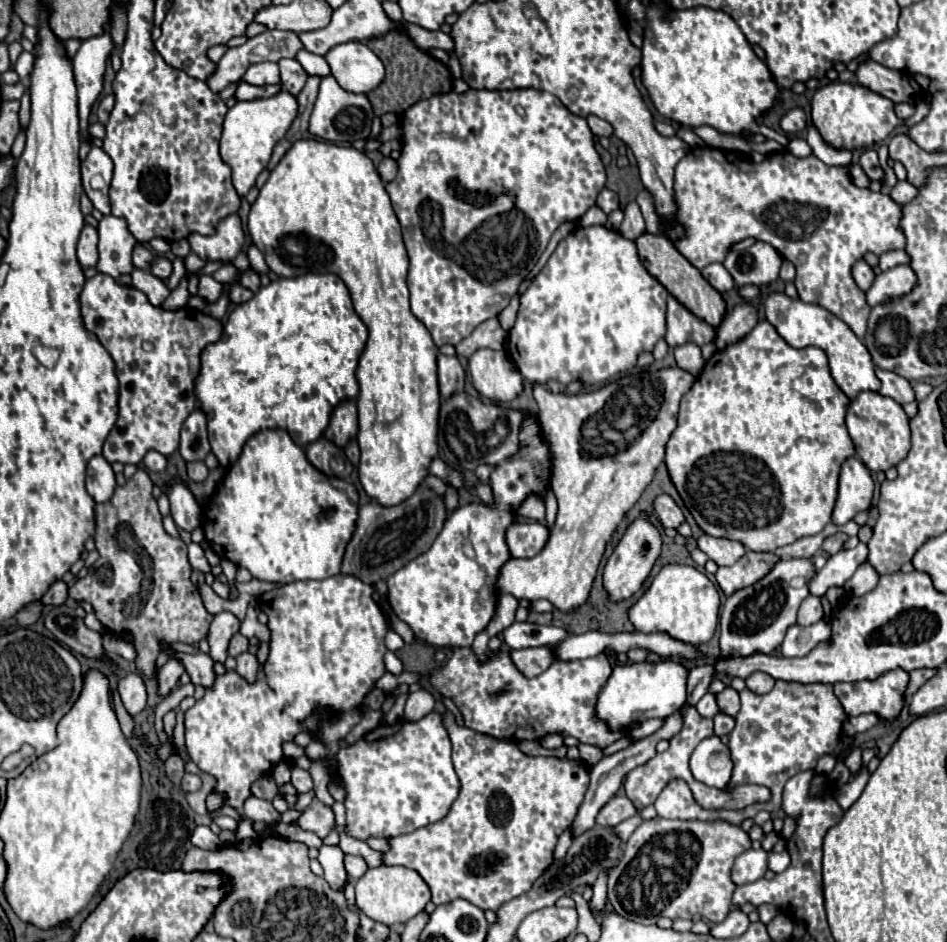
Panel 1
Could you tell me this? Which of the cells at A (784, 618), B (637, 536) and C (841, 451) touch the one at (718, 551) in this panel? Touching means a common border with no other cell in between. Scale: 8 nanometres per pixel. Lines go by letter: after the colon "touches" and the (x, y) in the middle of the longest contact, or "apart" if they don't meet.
A: apart
B: apart
C: touches (727, 538)

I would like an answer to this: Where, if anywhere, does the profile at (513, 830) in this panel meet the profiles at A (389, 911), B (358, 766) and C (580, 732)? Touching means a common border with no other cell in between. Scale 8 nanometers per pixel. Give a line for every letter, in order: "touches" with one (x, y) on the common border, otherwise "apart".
A: touches (416, 872)
B: touches (456, 776)
C: touches (488, 735)

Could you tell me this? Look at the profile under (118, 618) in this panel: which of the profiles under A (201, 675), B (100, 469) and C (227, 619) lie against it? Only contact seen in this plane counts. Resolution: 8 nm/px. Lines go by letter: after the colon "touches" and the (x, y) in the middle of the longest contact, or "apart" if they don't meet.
A: touches (161, 640)
B: touches (109, 498)
C: touches (209, 626)

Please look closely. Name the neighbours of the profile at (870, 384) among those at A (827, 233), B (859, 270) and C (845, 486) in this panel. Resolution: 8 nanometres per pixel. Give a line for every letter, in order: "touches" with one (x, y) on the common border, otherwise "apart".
A: touches (832, 314)
B: apart
C: apart

